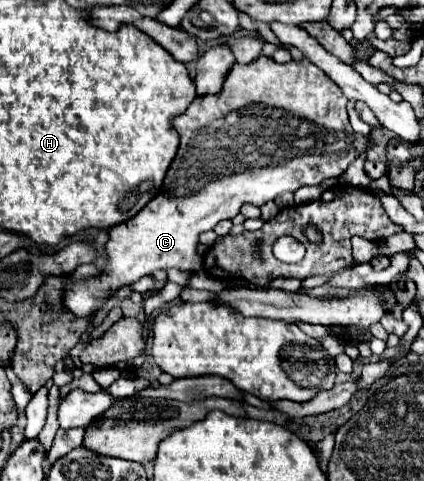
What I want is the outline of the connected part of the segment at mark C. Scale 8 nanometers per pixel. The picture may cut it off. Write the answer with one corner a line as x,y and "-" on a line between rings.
257,56
249,64
235,62
223,80
221,92
197,96
193,104
173,120
173,126
179,132
181,144
163,178
161,192
157,192
133,218
111,228
105,246
109,262
99,278
67,284
65,308
75,316
97,312
117,288
133,284
155,270
201,270
203,258
197,254
199,234
213,230
221,220
235,218
243,204
263,206
283,192
295,192
301,186
319,184
331,176
337,178
347,170
355,156
367,150
367,138
351,130
347,98
341,94
339,86
331,78
325,78
325,72
305,58
287,64
277,64
269,56

